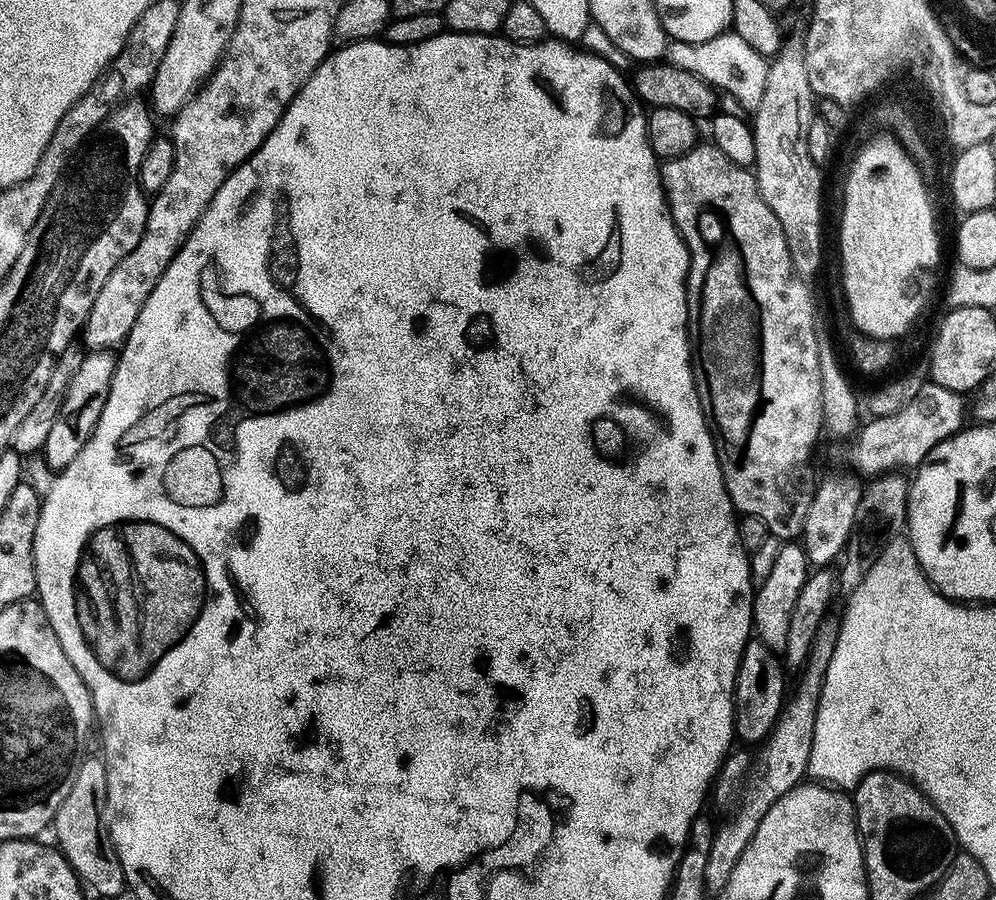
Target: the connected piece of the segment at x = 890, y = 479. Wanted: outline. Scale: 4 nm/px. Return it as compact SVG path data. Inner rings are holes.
M893 470L869 479L863 485L861 501L858 502L855 529L849 534L847 544L842 553L842 561L844 565L838 568L838 588L844 594L850 594L854 590L858 590L858 586L862 586L862 578L866 578L866 574L870 572L874 566L874 562L882 554L882 550L886 550L886 546L892 543L905 531L908 522L908 490L910 487L909 477L901 474L899 471Z

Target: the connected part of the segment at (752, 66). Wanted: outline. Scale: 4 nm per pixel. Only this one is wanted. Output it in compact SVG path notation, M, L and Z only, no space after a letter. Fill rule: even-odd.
M731 30L706 42L672 40L668 46L666 60L667 63L678 66L682 70L690 70L690 74L698 74L698 78L702 78L721 93L729 92L742 107L748 110L756 109L762 98L762 90L766 90L769 61L760 56L758 50L754 50L754 46L749 46Z

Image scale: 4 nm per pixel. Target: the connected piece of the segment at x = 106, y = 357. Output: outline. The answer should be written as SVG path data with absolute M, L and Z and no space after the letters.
M92 350L83 357L76 373L71 375L67 384L64 400L57 410L50 434L47 435L42 449L44 460L53 470L70 466L74 458L78 458L78 450L86 446L94 426L98 426L98 418L106 406L108 391L112 385L112 376L116 373L117 357L108 350Z

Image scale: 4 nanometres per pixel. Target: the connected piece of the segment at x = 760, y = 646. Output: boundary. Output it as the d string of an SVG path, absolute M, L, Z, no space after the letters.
M755 638L749 639L748 645L744 648L744 653L740 659L738 666L738 674L736 675L736 692L732 695L732 731L735 739L740 740L744 744L756 744L768 739L768 735L775 727L776 721L779 720L781 713L786 705L786 688L784 692L784 672L785 665L782 663L781 657L770 650L770 646L766 646L760 640Z

